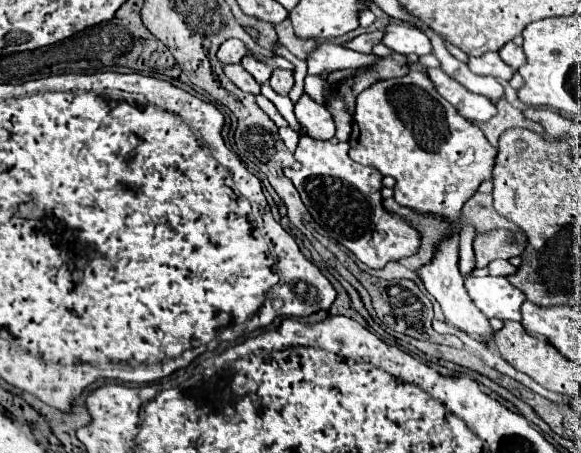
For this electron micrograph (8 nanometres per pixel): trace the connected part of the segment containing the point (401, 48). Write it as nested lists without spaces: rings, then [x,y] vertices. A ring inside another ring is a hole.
[[[388,24],[384,28],[382,44],[398,54],[420,54],[422,56],[422,54],[432,52],[432,44],[428,36],[422,30],[404,26],[404,24]]]

